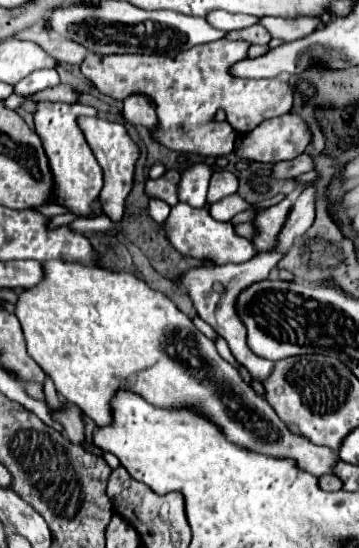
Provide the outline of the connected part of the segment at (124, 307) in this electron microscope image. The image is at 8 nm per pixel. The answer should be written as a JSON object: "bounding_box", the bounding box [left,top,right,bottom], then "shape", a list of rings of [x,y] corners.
{"bounding_box":[16,263,340,477],"shape":[[[44,263],[44,281],[18,295],[16,317],[20,319],[26,337],[28,355],[52,377],[58,395],[76,403],[98,427],[108,427],[114,421],[112,399],[122,389],[144,397],[160,409],[174,411],[178,407],[190,407],[190,411],[204,415],[208,421],[218,425],[228,441],[244,449],[272,455],[274,459],[294,459],[298,469],[312,473],[314,477],[334,475],[336,463],[340,461],[338,453],[292,433],[278,419],[266,399],[242,379],[238,369],[218,355],[214,341],[200,333],[192,325],[190,317],[178,311],[166,295],[150,289],[132,273],[86,267],[80,263]]]}

